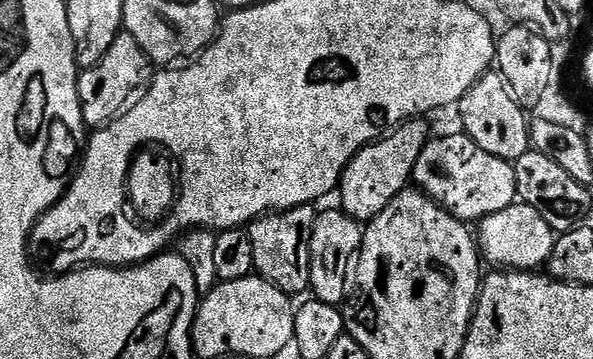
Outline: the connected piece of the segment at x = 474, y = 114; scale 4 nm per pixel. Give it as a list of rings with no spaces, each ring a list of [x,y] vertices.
[[[489,72],[484,74],[473,86],[466,91],[463,98],[458,103],[460,110],[460,122],[463,133],[468,135],[482,152],[490,152],[490,156],[498,156],[502,160],[515,163],[518,156],[525,154],[530,149],[530,118],[527,118],[525,107],[519,106],[515,96],[508,91],[506,80],[499,72]]]

